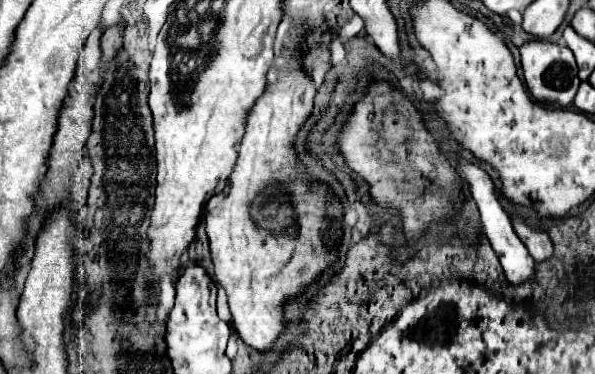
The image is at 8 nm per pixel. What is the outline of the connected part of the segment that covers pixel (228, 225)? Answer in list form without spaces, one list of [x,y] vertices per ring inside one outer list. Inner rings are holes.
[[[224,190],[208,200],[204,220],[216,280],[228,294],[232,320],[240,338],[258,352],[274,350],[284,330],[282,304],[300,294],[304,284],[316,282],[316,276],[336,262],[338,256],[328,260],[312,240],[292,240],[292,244],[288,244],[288,236],[268,234],[256,228],[250,220],[248,204],[236,204],[236,208],[232,208],[232,196],[226,196]]]

